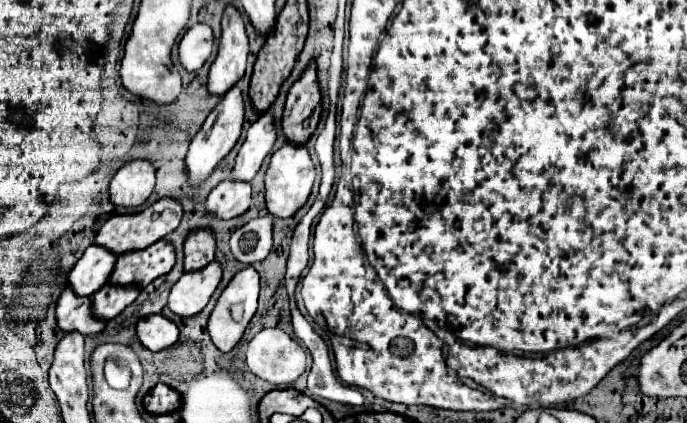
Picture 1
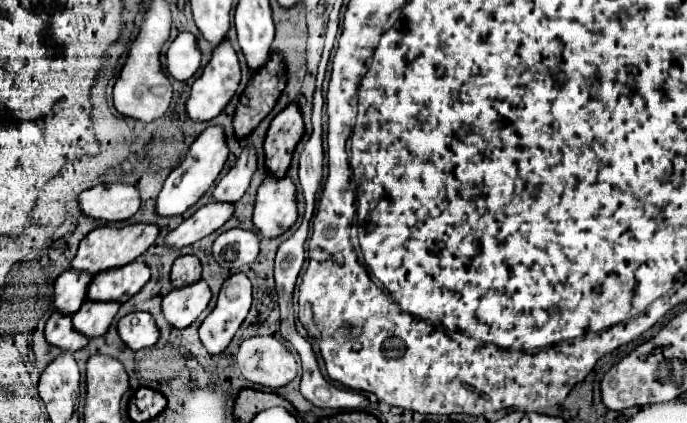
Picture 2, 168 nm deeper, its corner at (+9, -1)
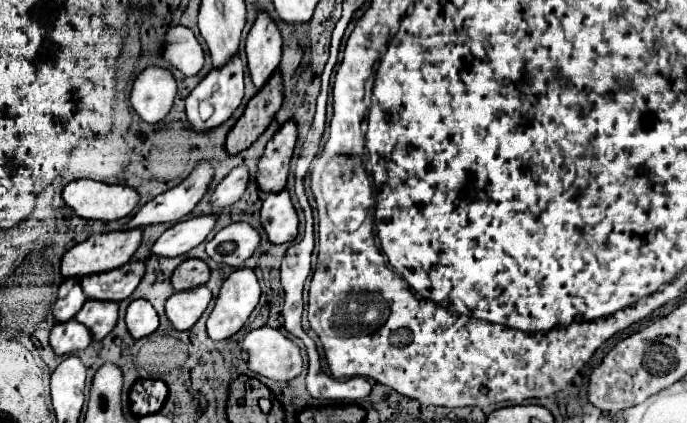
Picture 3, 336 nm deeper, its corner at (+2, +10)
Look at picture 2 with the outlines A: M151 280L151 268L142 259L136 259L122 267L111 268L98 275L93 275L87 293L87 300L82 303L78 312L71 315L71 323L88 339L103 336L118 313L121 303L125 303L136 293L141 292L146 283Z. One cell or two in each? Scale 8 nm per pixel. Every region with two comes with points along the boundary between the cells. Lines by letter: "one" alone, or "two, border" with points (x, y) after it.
A: two, border (87, 300), (112, 300), (120, 303)

